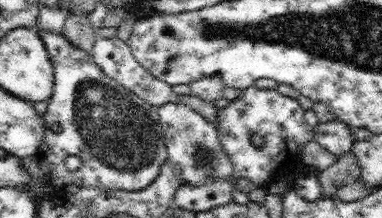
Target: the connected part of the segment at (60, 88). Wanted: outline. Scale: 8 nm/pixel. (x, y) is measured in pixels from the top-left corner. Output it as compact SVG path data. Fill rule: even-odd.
M37 30L45 43L54 70L53 95L48 101L47 112L43 115L45 140L39 146L37 154L30 157L38 161L46 184L57 188L57 192L79 189L83 186L96 186L102 192L109 192L115 188L137 192L147 188L147 185L157 178L161 164L168 160L158 108L148 104L125 86L119 85L113 78L107 77L94 61L92 53L75 48L62 32ZM55 124L61 127L60 131L51 130ZM69 156L77 156L82 160L82 165L76 171L69 171L63 163Z

